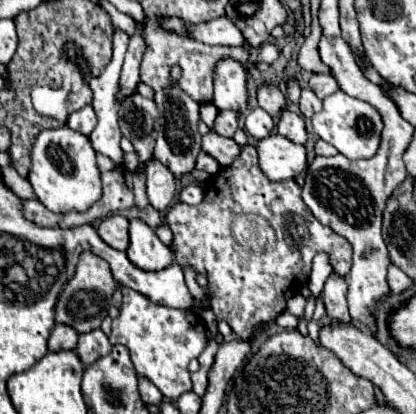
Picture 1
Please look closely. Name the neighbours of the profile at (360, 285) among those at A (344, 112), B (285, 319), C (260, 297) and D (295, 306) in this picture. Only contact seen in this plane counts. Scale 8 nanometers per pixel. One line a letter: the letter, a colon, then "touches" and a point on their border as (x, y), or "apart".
A: touches (356, 159)
B: apart
C: touches (331, 230)
D: apart

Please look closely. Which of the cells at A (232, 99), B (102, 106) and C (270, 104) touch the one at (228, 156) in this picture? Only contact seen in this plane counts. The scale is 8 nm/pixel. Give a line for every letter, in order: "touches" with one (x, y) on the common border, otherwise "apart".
A: apart
B: apart
C: apart

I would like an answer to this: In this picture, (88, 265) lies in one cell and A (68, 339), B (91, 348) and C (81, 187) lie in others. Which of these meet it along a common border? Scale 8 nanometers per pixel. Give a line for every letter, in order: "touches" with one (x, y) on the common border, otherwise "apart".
A: touches (70, 325)
B: touches (90, 330)
C: apart

